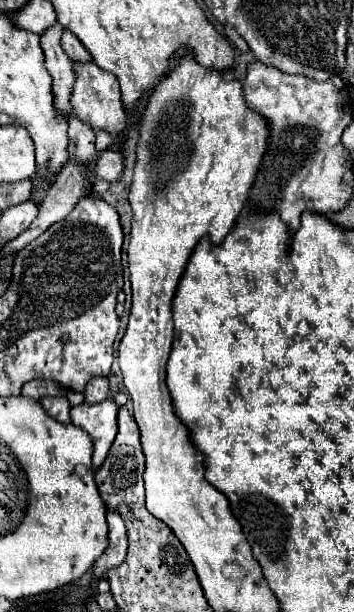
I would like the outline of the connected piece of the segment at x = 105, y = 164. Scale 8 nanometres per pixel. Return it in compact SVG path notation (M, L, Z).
M117 150L101 152L95 164L95 174L107 182L117 182L123 174L123 154Z

